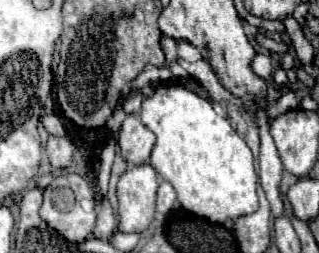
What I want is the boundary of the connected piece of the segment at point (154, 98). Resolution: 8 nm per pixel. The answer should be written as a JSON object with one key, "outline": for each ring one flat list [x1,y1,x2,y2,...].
{"outline":[[178,58,178,64,195,81,200,82,201,86,206,88,208,98,206,100,200,98,192,90,184,88,181,81,178,83,176,79,173,79,168,82,160,82,160,84,170,84,170,86,160,86,154,90,152,96,146,96,142,100,140,120,148,130,152,130,156,134,156,144,152,148,150,166,162,176,162,180,166,180,174,186,174,190,178,194,178,202,188,212,208,218,210,222,222,224,222,222,234,220,242,214,256,212,258,203,260,206,258,192,263,191,259,175,256,176,259,169,260,146,258,146,258,158,252,158,254,154,252,154,252,150,250,152,250,146,246,146,250,142,250,136,258,136,258,140,260,140,256,122,246,112,242,101,240,103,238,98,234,98,218,82,216,74,212,72,212,68,206,60,186,62,186,60]]}

